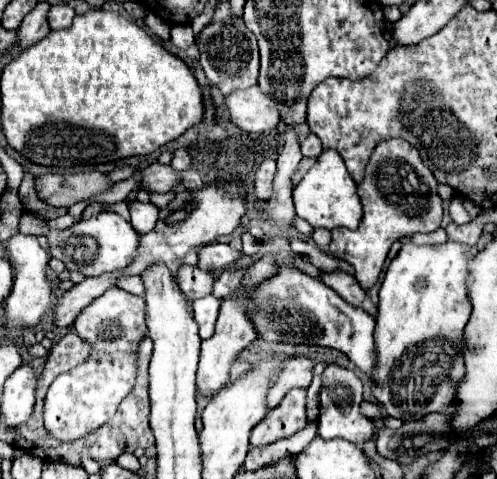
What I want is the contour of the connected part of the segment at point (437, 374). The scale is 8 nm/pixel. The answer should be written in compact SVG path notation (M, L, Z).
M456 242L444 244L402 244L398 256L390 262L380 286L376 316L376 374L374 396L392 418L420 420L430 412L444 412L454 402L454 392L464 378L464 326L470 318L468 264L476 258L476 248Z

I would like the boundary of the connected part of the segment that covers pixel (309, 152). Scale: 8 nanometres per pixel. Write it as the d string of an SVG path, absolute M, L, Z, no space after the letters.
M314 133L309 134L301 143L300 148L303 156L310 158L317 158L323 151L321 141Z

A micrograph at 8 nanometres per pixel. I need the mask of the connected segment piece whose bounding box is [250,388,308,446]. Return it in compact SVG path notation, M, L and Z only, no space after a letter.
M292 388L280 406L272 408L268 416L252 430L250 444L264 446L280 438L288 438L306 426L306 388Z

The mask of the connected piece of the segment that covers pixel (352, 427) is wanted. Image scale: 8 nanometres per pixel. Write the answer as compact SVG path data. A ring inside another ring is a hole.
M330 364L322 374L322 390L320 390L320 418L318 418L318 434L324 440L342 438L356 446L372 440L376 434L374 422L360 414L362 402L362 380L348 368Z

